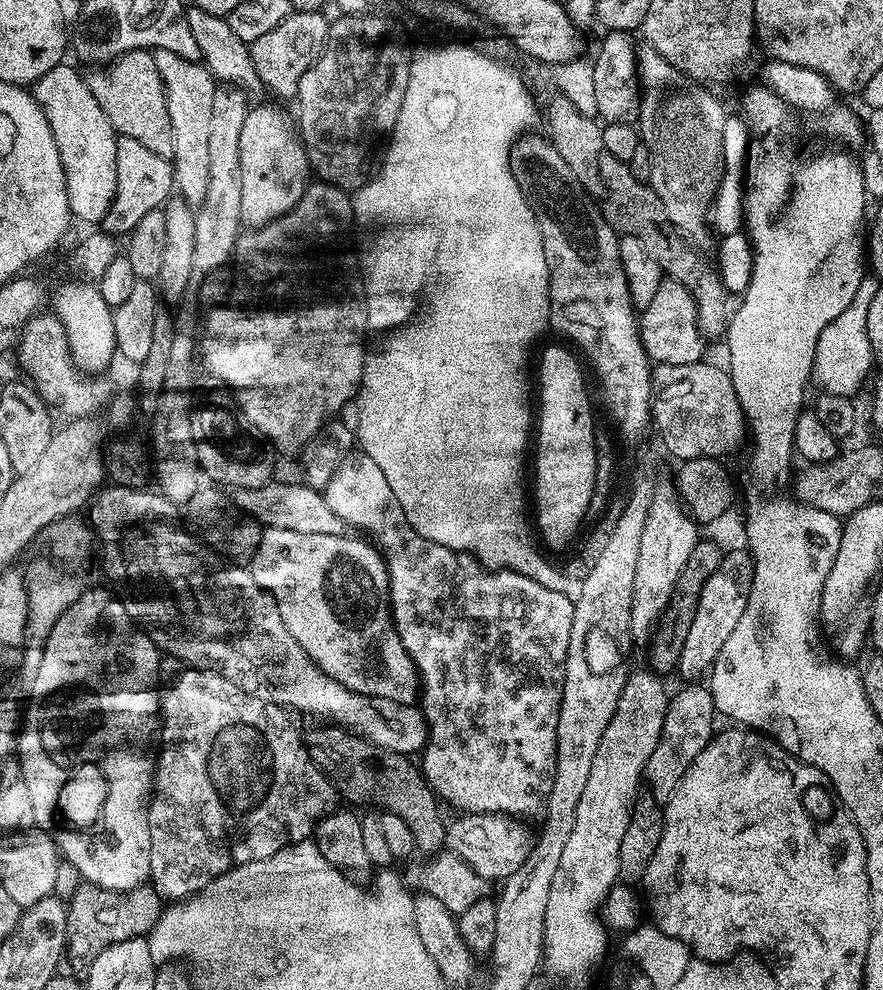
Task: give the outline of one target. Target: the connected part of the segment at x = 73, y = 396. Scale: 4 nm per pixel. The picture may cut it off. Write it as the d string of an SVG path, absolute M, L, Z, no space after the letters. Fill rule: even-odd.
M54 314L44 315L31 316L18 333L23 375L31 381L49 409L68 416L64 418L92 418L103 413L114 395L111 382L103 380L103 375L81 371L70 354L68 335L62 322Z

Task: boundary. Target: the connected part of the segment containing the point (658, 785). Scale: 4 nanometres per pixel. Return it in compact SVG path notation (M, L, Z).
M688 682L683 687L677 696L675 693L669 699L658 746L644 767L643 779L646 781L646 786L652 791L654 798L661 802L668 801L676 794L678 782L686 774L689 764L712 741L714 735L712 719L717 719L718 716L712 693L703 683Z

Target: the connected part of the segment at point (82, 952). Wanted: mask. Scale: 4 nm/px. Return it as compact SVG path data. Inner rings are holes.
M83 882L66 903L68 917L64 960L67 971L72 974L87 973L94 958L98 958L98 954L102 954L106 946L114 946L118 942L126 942L139 936L147 937L160 921L162 911L162 897L151 886L141 886L133 892L121 894L100 888L97 884Z

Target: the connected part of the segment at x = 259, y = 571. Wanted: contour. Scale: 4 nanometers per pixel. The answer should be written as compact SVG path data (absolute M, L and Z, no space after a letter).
M264 528L250 571L254 582L274 598L278 614L282 614L282 622L286 622L286 630L290 630L298 646L334 682L363 696L390 698L399 704L417 703L420 677L392 621L384 557L367 539L356 534L298 534L295 530Z

